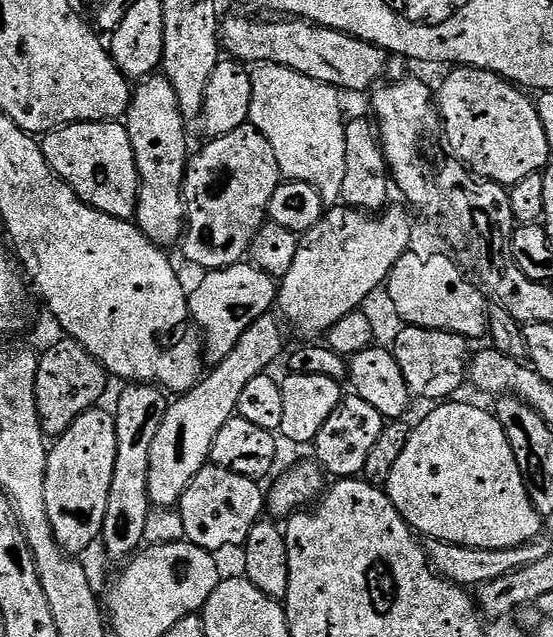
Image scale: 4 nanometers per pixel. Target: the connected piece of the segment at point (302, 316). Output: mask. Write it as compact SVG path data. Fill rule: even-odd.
M344 204L326 209L319 224L315 224L315 228L311 228L297 239L295 264L291 264L285 277L280 279L277 291L275 306L278 311L281 309L280 317L305 334L317 334L320 330L321 333L330 330L352 310L364 307L363 304L368 300L369 294L375 293L380 286L382 289L388 283L391 268L395 268L395 264L404 254L410 253L413 222L409 219L410 211L404 205L401 206L390 205L376 216Z

